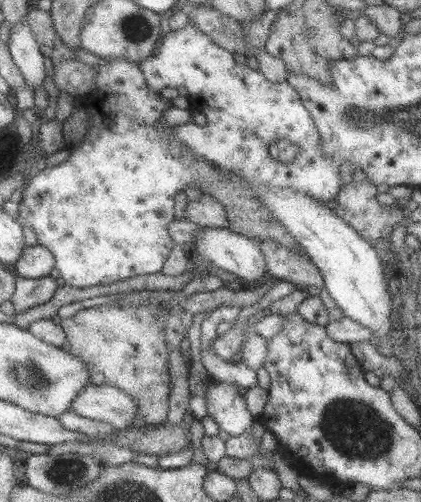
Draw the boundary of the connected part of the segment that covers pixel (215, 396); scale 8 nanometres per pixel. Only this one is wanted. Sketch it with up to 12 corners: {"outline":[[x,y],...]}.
{"outline":[[209,378],[207,415],[229,436],[254,421],[235,383]]}

